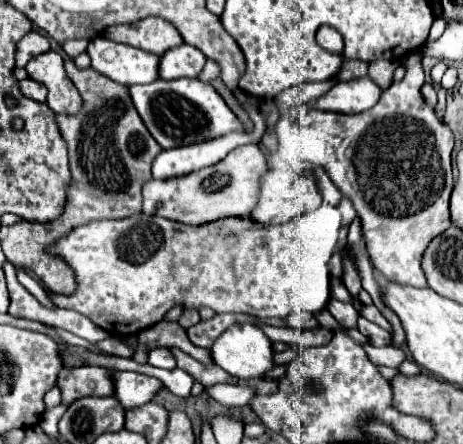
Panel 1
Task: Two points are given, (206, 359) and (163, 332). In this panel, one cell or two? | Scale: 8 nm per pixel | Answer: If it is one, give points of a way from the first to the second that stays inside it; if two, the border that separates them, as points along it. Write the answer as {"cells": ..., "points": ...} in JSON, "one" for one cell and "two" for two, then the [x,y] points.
{"cells":"one","points":[[185,344]]}

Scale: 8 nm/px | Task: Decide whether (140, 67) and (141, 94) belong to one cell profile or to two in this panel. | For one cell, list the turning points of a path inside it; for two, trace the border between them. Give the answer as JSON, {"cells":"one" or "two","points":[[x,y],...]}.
{"cells":"two","points":[[129,88],[132,85],[153,83],[154,81],[157,81],[159,78]]}

